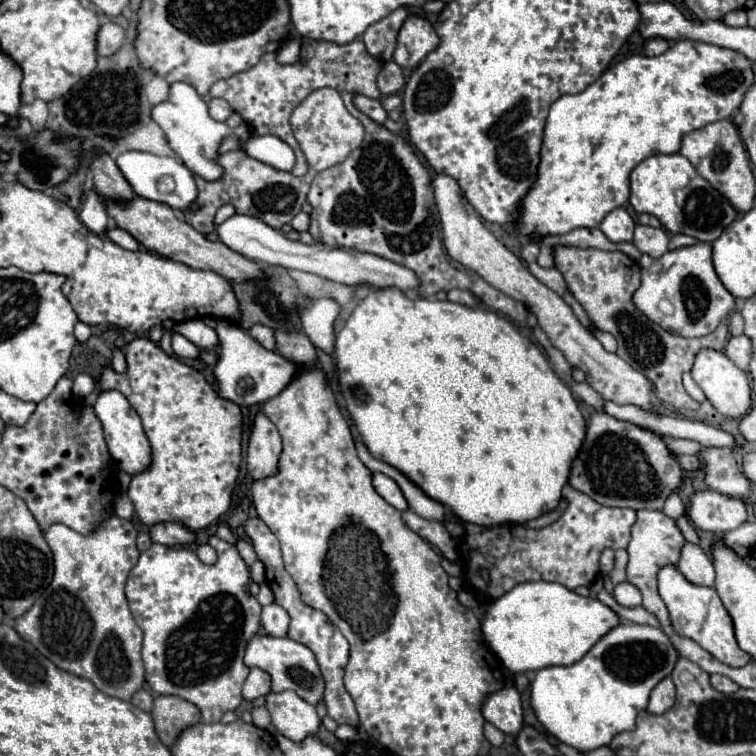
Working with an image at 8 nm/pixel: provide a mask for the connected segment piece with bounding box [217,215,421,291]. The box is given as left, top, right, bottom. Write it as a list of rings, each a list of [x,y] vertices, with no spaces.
[[[233,215],[231,219],[217,225],[217,235],[219,235],[221,243],[231,247],[239,255],[243,255],[251,261],[263,263],[263,265],[281,265],[285,269],[299,269],[299,271],[315,273],[329,281],[345,283],[345,285],[357,285],[357,281],[369,281],[373,287],[393,285],[403,291],[421,287],[421,281],[415,275],[415,271],[411,271],[399,263],[393,263],[393,261],[383,259],[373,253],[361,253],[361,251],[347,249],[347,247],[331,247],[325,243],[305,245],[301,241],[291,241],[281,231],[265,225],[263,221],[257,221],[257,217]]]

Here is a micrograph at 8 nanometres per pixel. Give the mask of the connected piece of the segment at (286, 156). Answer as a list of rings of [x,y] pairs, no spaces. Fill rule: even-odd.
[[[261,135],[261,137],[251,137],[245,143],[245,151],[249,157],[267,163],[279,171],[291,171],[295,165],[295,153],[293,149],[281,141],[279,137],[273,135]]]

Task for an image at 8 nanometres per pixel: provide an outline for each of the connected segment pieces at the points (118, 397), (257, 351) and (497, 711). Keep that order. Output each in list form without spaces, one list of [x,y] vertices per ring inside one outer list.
[[[115,389],[113,391],[99,391],[93,409],[95,409],[97,419],[103,425],[103,433],[105,433],[109,453],[115,459],[115,463],[119,465],[119,469],[127,471],[129,475],[143,471],[151,461],[151,445],[145,437],[145,431],[143,431],[143,425],[141,425],[137,411],[129,405],[125,395],[115,391]]]
[[[219,319],[217,335],[219,335],[219,357],[213,367],[213,377],[219,387],[219,397],[233,401],[237,405],[257,405],[275,397],[289,385],[289,377],[293,377],[293,365],[285,361],[285,357],[277,357],[277,353],[267,351],[253,337],[249,337],[241,327],[233,327],[233,321]]]
[[[503,687],[489,695],[483,705],[483,717],[507,735],[517,735],[523,729],[523,705],[517,687]]]

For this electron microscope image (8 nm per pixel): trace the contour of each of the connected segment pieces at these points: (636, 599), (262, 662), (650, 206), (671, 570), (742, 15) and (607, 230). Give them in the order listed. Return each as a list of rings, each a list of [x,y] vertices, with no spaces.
[[[627,581],[615,585],[613,595],[615,595],[617,603],[623,605],[623,607],[639,607],[641,605],[641,591]]]
[[[255,635],[245,649],[245,657],[243,657],[247,667],[259,667],[263,671],[267,671],[271,675],[271,691],[273,693],[281,693],[281,691],[295,691],[301,699],[305,699],[311,705],[317,705],[323,699],[323,677],[321,671],[317,667],[317,661],[313,657],[313,653],[289,639],[289,637],[271,637],[271,635]]]
[[[679,153],[653,155],[641,161],[631,173],[631,205],[637,213],[655,215],[671,233],[691,235],[701,243],[715,241],[735,219],[735,207],[705,181],[695,167]]]
[[[665,565],[657,573],[659,583],[659,595],[667,605],[669,619],[673,629],[695,643],[699,643],[705,651],[709,651],[715,659],[719,659],[725,665],[741,667],[749,663],[749,655],[741,653],[737,649],[737,641],[733,637],[733,621],[729,621],[729,613],[725,613],[725,607],[721,605],[721,599],[717,597],[717,591],[713,587],[693,585],[685,579],[685,575],[677,569],[677,565]]]
[[[739,9],[739,11],[731,11],[731,13],[727,13],[727,15],[723,17],[723,21],[725,21],[727,25],[741,27],[741,25],[745,25],[745,23],[747,23],[747,13],[745,13],[743,9]]]
[[[619,207],[619,209],[613,209],[599,225],[599,229],[609,237],[609,241],[631,241],[633,239],[633,229],[635,229],[635,223],[631,219],[631,215]]]

